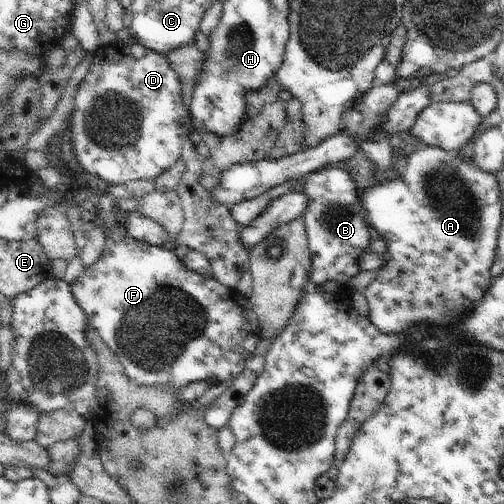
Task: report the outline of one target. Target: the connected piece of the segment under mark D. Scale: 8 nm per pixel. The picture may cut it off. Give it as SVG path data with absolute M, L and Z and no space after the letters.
M119 43L102 45L93 53L90 68L74 96L69 133L81 168L99 176L103 187L136 179L155 181L162 172L175 169L180 164L186 136L192 130L190 109L182 102L182 84L165 55L142 48L140 58L136 58Z

